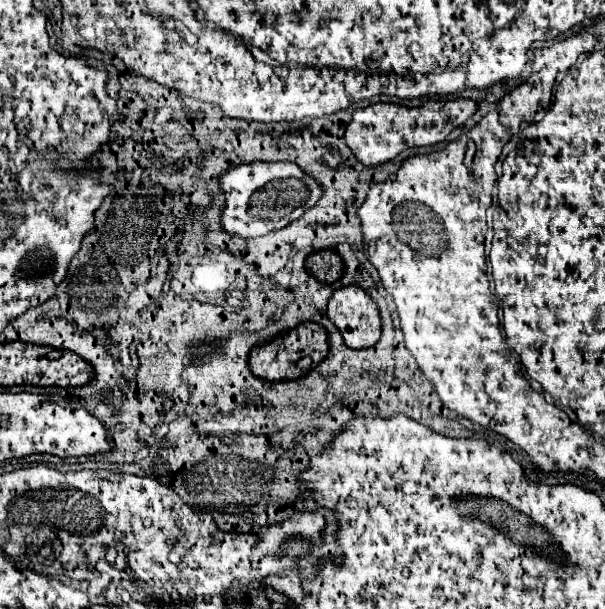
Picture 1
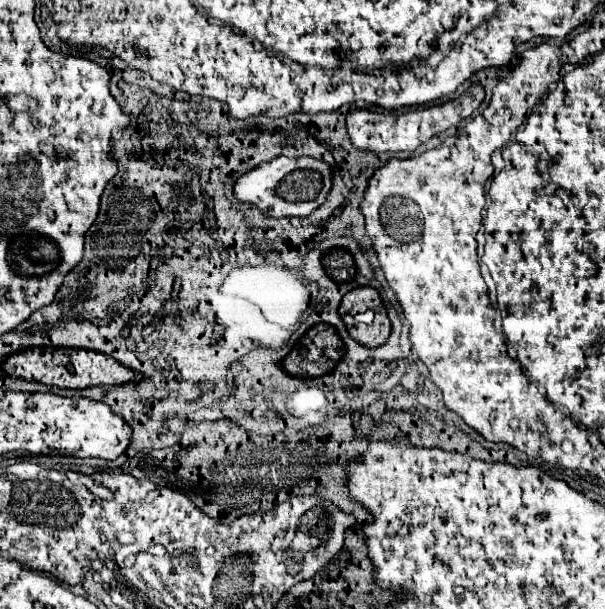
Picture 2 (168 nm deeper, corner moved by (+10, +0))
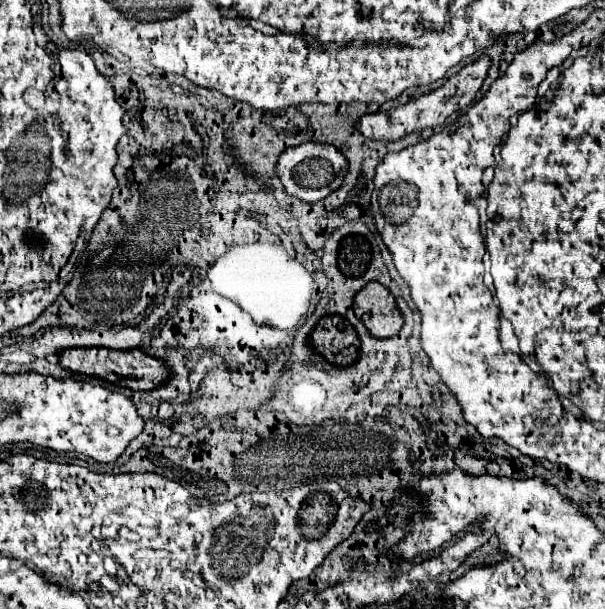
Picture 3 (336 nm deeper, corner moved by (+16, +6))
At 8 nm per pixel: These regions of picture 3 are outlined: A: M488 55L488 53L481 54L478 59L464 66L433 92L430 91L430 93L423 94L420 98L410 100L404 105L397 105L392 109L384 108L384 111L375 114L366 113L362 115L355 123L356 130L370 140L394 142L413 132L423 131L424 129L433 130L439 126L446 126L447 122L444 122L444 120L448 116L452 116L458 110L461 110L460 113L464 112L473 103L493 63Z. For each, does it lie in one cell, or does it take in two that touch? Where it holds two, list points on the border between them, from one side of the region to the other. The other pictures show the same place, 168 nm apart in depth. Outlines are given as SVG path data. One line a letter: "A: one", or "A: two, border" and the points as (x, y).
A: one

